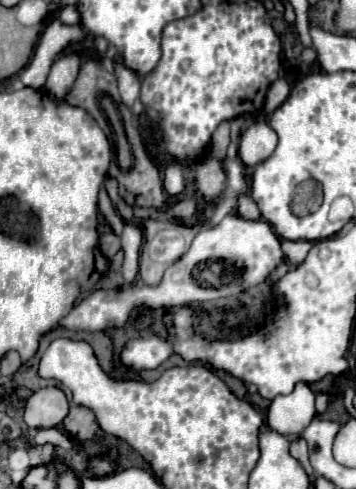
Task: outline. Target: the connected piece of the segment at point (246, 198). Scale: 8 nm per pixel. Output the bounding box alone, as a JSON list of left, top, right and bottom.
[237,193,261,220]

